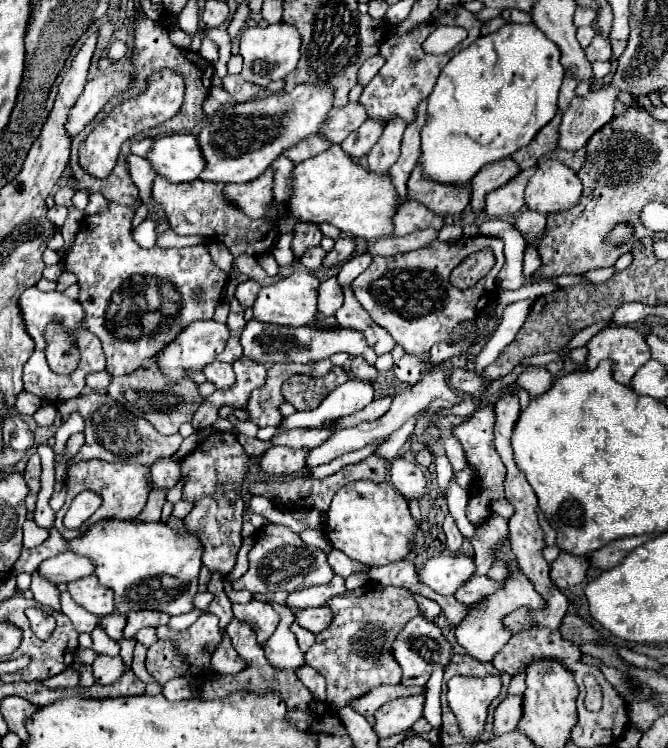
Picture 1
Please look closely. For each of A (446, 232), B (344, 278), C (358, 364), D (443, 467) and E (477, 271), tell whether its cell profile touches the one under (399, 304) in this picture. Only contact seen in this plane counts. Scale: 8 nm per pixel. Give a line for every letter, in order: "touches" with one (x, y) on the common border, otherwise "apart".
A: touches (450, 241)
B: touches (362, 271)
C: apart
D: apart
E: touches (463, 259)

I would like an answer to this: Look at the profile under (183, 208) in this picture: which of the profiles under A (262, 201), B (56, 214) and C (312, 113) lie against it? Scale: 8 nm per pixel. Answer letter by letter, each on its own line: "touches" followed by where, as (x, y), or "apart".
A: touches (239, 207)
B: apart
C: touches (212, 181)

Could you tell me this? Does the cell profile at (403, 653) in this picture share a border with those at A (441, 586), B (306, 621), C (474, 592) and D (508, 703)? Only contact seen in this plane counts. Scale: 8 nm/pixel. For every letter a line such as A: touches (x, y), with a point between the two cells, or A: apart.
A: apart
B: apart
C: apart
D: apart

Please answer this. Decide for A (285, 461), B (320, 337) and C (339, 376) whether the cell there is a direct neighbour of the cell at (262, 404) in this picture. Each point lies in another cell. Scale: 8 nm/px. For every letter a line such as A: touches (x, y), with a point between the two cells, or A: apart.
A: apart
B: touches (297, 362)
C: touches (300, 373)

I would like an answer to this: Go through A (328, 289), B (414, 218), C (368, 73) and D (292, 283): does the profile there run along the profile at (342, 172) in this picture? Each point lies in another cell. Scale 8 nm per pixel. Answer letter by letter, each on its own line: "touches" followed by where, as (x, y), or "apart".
A: apart
B: touches (393, 216)
C: apart
D: apart

